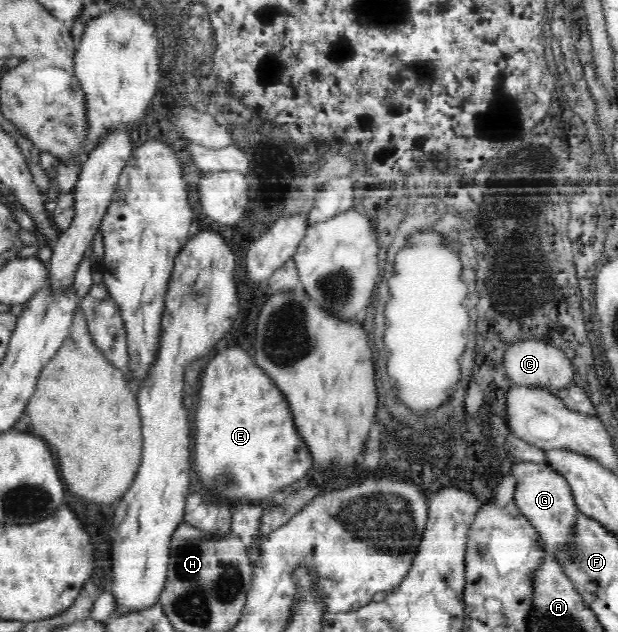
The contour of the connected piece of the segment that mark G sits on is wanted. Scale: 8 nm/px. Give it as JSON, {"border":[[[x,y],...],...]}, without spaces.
{"border":[[[530,461],[509,463],[506,470],[517,476],[514,505],[541,536],[542,541],[545,542],[546,553],[554,556],[554,553],[560,552],[564,543],[572,536],[574,517],[578,511],[569,482],[546,463],[531,463]]]}

